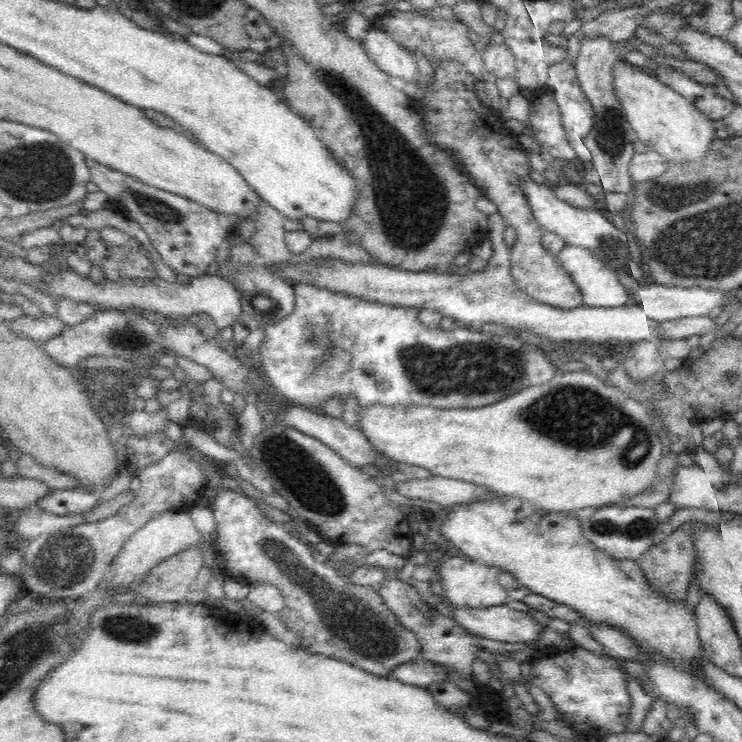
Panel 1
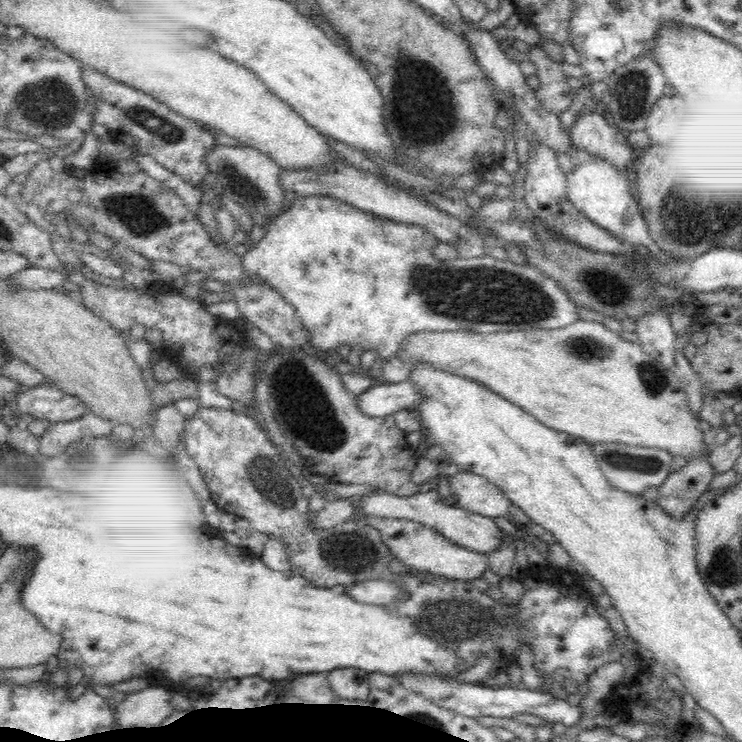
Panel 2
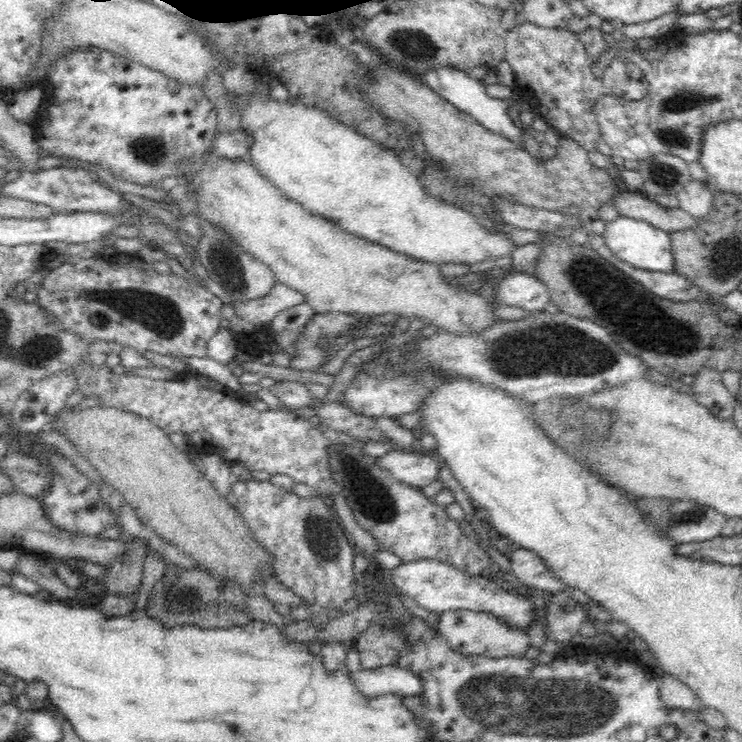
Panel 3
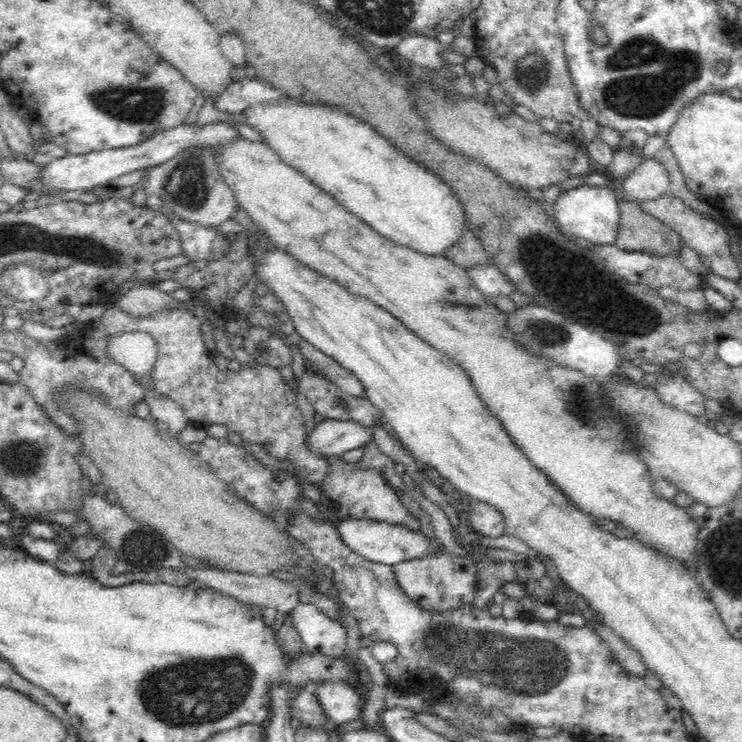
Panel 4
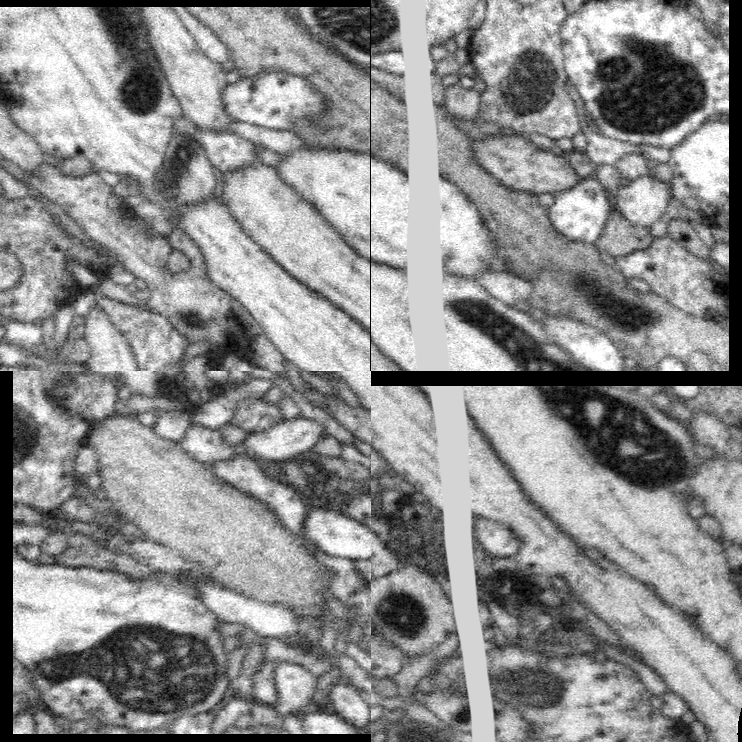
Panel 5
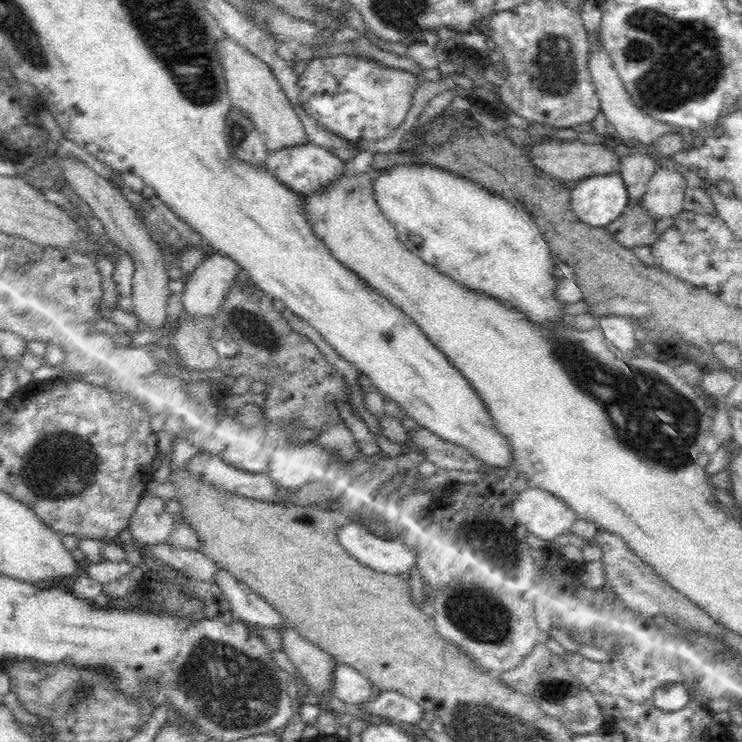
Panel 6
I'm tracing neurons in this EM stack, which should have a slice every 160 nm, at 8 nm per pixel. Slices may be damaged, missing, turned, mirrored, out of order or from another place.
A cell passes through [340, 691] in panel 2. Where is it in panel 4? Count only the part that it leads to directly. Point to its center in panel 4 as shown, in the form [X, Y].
[340, 701]

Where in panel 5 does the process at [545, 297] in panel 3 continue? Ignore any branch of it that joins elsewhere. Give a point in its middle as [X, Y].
[507, 288]

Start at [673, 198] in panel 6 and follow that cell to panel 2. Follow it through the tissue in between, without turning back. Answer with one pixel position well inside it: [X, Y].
[665, 121]

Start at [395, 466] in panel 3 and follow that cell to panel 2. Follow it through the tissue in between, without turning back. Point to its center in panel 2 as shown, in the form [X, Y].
[378, 401]

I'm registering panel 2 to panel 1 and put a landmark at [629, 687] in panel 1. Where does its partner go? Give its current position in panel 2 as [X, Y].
[615, 618]

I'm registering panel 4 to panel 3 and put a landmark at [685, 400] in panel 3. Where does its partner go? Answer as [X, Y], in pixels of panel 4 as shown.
[636, 376]

